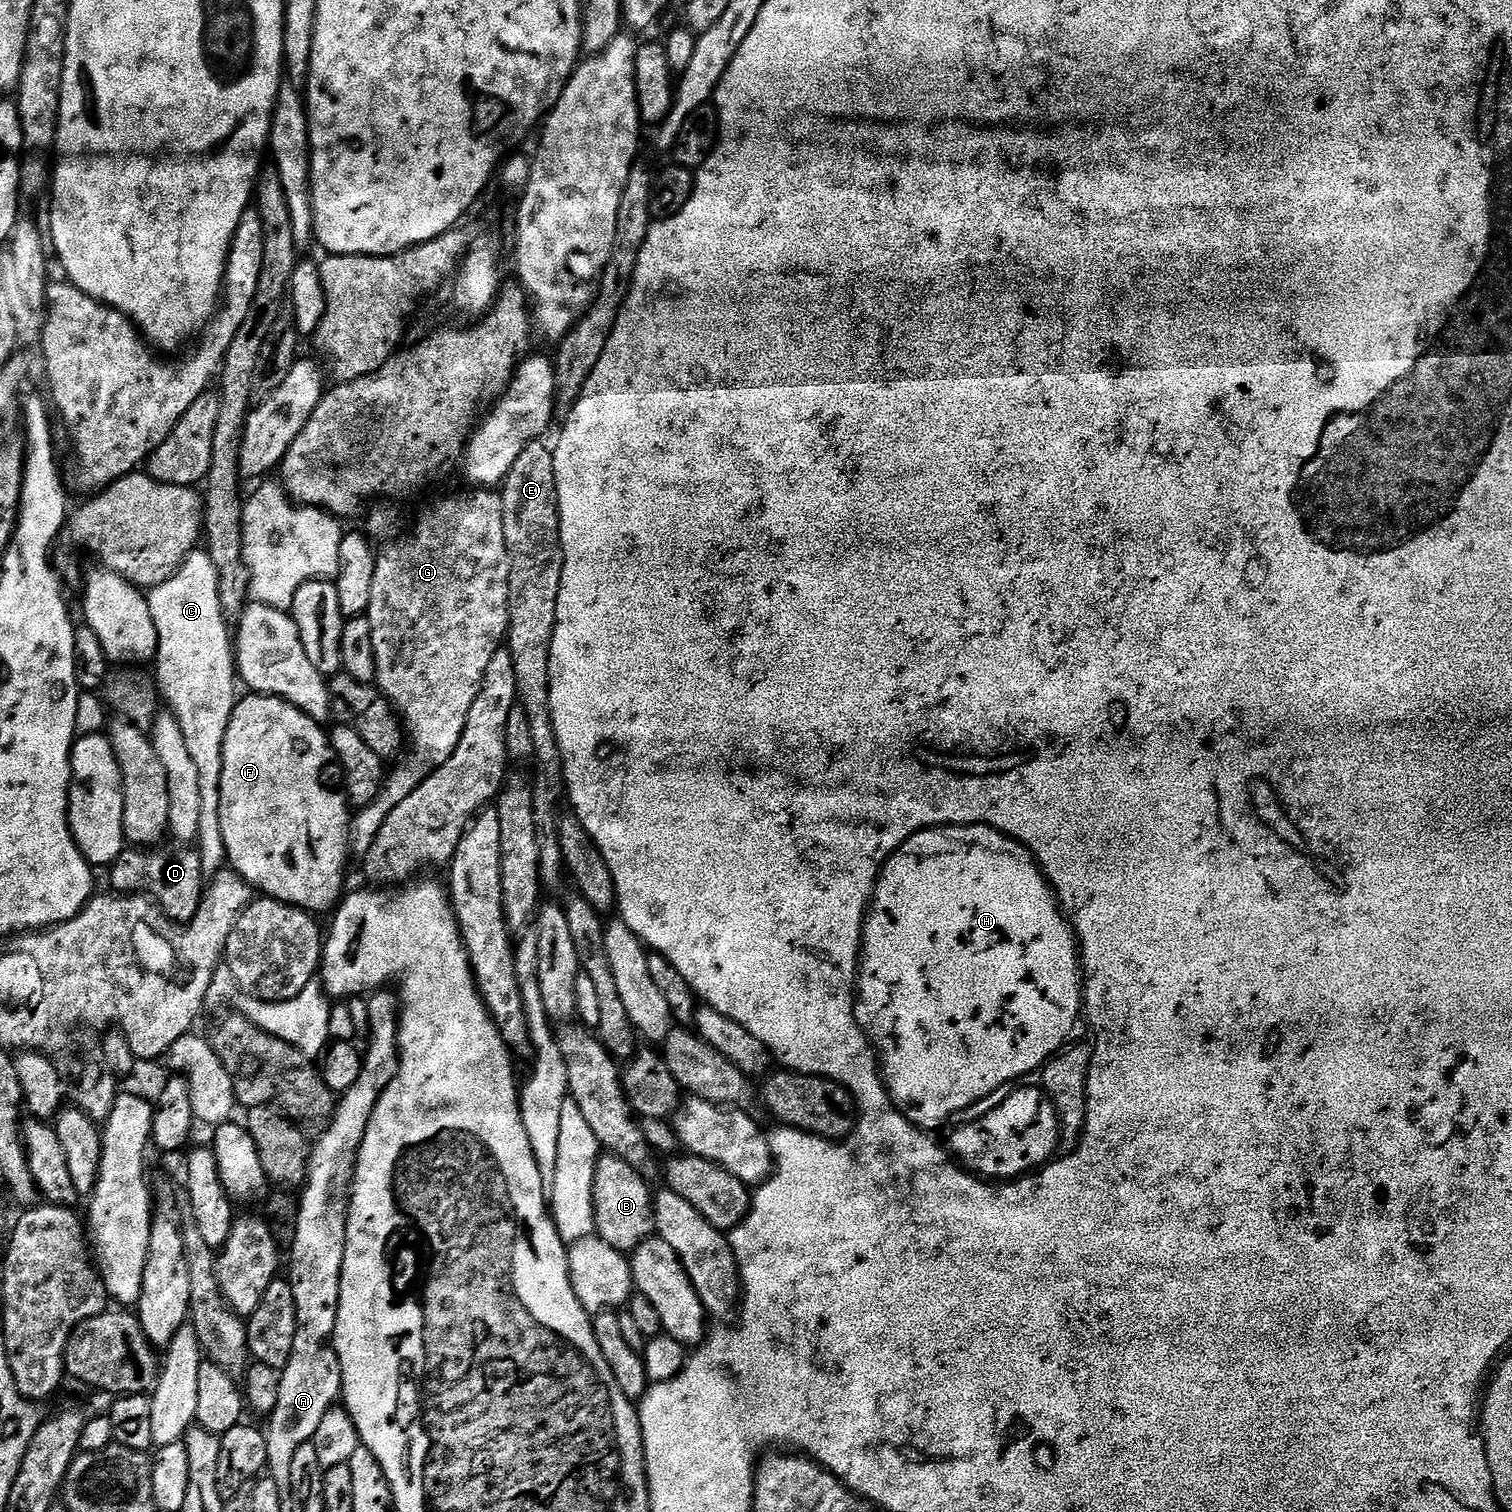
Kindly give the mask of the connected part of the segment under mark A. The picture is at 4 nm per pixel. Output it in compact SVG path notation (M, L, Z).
M395 991L376 992L367 997L368 1002L368 1049L362 1052L364 1065L358 1074L358 1082L339 1097L331 1120L327 1121L324 1133L310 1148L308 1179L299 1193L296 1233L290 1245L292 1251L292 1276L294 1306L298 1306L298 1330L294 1334L294 1350L290 1362L280 1374L278 1406L267 1417L266 1454L267 1475L278 1482L281 1497L291 1497L290 1465L300 1444L311 1441L323 1416L342 1396L340 1360L336 1357L334 1337L338 1302L340 1298L340 1275L346 1246L345 1213L336 1205L336 1188L349 1183L356 1167L356 1155L374 1114L380 1095L394 1082L400 1065L400 1008Z

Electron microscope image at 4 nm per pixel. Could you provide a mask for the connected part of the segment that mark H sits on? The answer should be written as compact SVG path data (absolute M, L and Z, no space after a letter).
M947 831L915 832L884 863L872 889L870 911L862 933L862 959L858 965L858 1008L866 1021L867 1035L878 1053L884 1087L893 1105L903 1112L908 1121L925 1130L932 1130L935 1124L950 1119L955 1112L970 1107L975 1100L998 1091L1003 1084L1034 1071L1036 1067L1037 1071L1053 1053L1064 1047L1064 1028L1070 1027L1072 1019L1082 1012L1082 961L1078 955L1078 941L1048 881L1044 879L1044 873L1031 859L1019 860L1008 852L995 852L980 844L967 844L944 832Z

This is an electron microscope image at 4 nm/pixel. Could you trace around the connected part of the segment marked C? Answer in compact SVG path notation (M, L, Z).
M193 550L184 557L179 568L156 585L147 593L150 606L150 618L154 618L154 626L158 630L158 650L154 661L154 679L162 693L163 699L168 699L167 707L176 717L178 726L182 728L182 738L186 740L186 747L190 750L190 758L198 769L198 783L200 797L202 797L202 822L198 837L198 851L200 865L206 874L221 871L227 861L228 851L226 842L222 838L220 825L220 787L222 786L222 746L224 735L232 712L236 709L238 695L238 669L234 659L234 644L230 639L230 624L226 621L226 613L222 610L218 598L218 570L214 570L214 562L208 557L207 551Z

